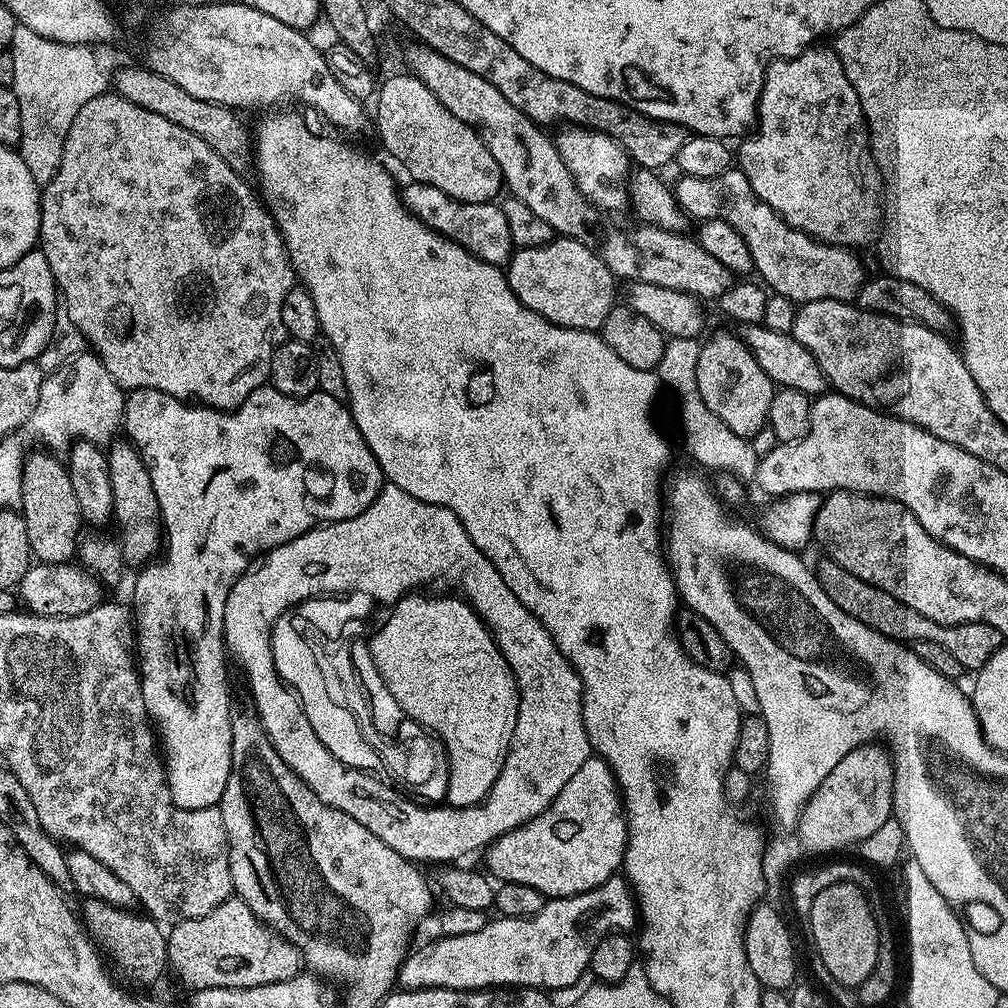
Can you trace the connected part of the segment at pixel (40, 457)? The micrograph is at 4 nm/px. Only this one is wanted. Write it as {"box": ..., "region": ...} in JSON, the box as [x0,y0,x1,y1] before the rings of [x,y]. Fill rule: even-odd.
{"box":[20,448,84,564],"region":[[[38,448],[25,457],[20,495],[20,511],[26,522],[30,548],[33,557],[43,564],[69,563],[77,555],[82,534],[80,526],[84,524],[68,469],[54,456],[57,455]]]}

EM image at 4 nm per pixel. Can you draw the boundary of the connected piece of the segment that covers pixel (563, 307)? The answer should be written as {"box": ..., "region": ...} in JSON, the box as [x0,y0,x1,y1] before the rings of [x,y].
{"box":[506,238,618,332],"region":[[[553,238],[549,244],[533,248],[516,248],[506,265],[510,290],[551,324],[583,332],[603,329],[606,314],[617,303],[618,280],[601,256],[588,248],[591,247],[583,240],[567,238]]]}

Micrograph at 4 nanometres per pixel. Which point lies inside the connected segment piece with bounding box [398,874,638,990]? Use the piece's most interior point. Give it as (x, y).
(550, 949)

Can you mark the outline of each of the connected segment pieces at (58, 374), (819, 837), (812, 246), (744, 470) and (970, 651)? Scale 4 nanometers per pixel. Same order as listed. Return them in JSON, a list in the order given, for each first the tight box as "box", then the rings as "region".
[{"box":[26,350,125,450],"region":[[[85,350],[45,375],[38,406],[30,414],[26,432],[41,440],[40,444],[48,450],[67,449],[77,440],[111,445],[117,439],[116,431],[119,433],[122,428],[125,395],[125,389],[114,382],[100,357]]]},{"box":[794,742,894,852],"region":[[[873,742],[843,753],[802,810],[800,822],[794,829],[801,849],[832,852],[835,848],[859,845],[861,840],[877,835],[893,819],[893,794],[894,770],[887,747]]]},{"box":[674,167,866,302],"region":[[[739,167],[727,168],[722,174],[718,174],[718,178],[694,178],[681,175],[679,179],[680,181],[674,184],[674,191],[676,200],[682,206],[684,213],[696,222],[706,220],[730,222],[734,226],[734,230],[738,230],[738,234],[742,234],[746,246],[750,246],[750,258],[756,267],[755,275],[775,295],[785,296],[797,302],[810,300],[852,302],[857,299],[858,289],[866,279],[864,264],[856,257],[859,255],[850,248],[840,248],[836,244],[823,244],[821,240],[816,240],[813,236],[808,236],[804,232],[799,232],[797,228],[790,227],[773,208],[766,206],[766,202],[762,202],[762,198],[758,198],[758,194],[754,194],[746,174],[741,172]]]},{"box":[658,338,758,481],"region":[[[678,338],[669,339],[664,346],[662,362],[658,376],[676,391],[676,400],[680,403],[680,428],[684,431],[684,444],[688,452],[700,464],[708,468],[717,468],[720,474],[735,476],[741,481],[751,481],[756,474],[758,453],[752,440],[744,440],[722,418],[710,414],[710,410],[702,402],[698,394],[696,371],[698,370],[698,354],[701,341],[699,339]]]},{"box":[814,558,1005,670],"region":[[[827,558],[821,560],[821,564],[815,565],[814,568],[816,579],[820,581],[822,590],[826,590],[826,594],[830,594],[834,606],[838,606],[838,610],[846,610],[846,614],[850,614],[850,618],[858,618],[858,622],[878,630],[878,634],[889,636],[891,640],[938,642],[939,645],[950,650],[954,657],[962,662],[962,666],[966,670],[979,670],[1005,643],[1004,635],[998,630],[994,630],[994,626],[986,626],[982,622],[973,624],[930,622],[930,618],[922,618],[922,614],[918,614],[918,610],[910,610],[910,606],[898,602],[898,598],[894,598],[894,594],[886,594],[886,590],[878,590],[878,586],[874,586],[870,582],[862,582],[862,578],[850,574],[850,570],[838,566],[833,560]]]}]

